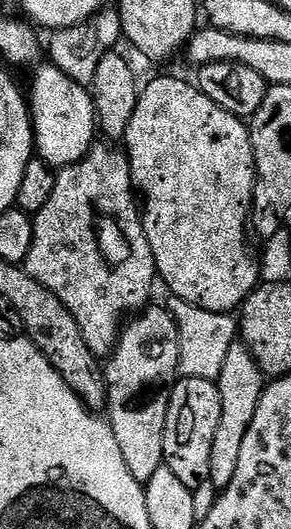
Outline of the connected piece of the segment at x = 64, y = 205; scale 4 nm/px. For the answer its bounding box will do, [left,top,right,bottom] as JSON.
[23,144,159,360]

